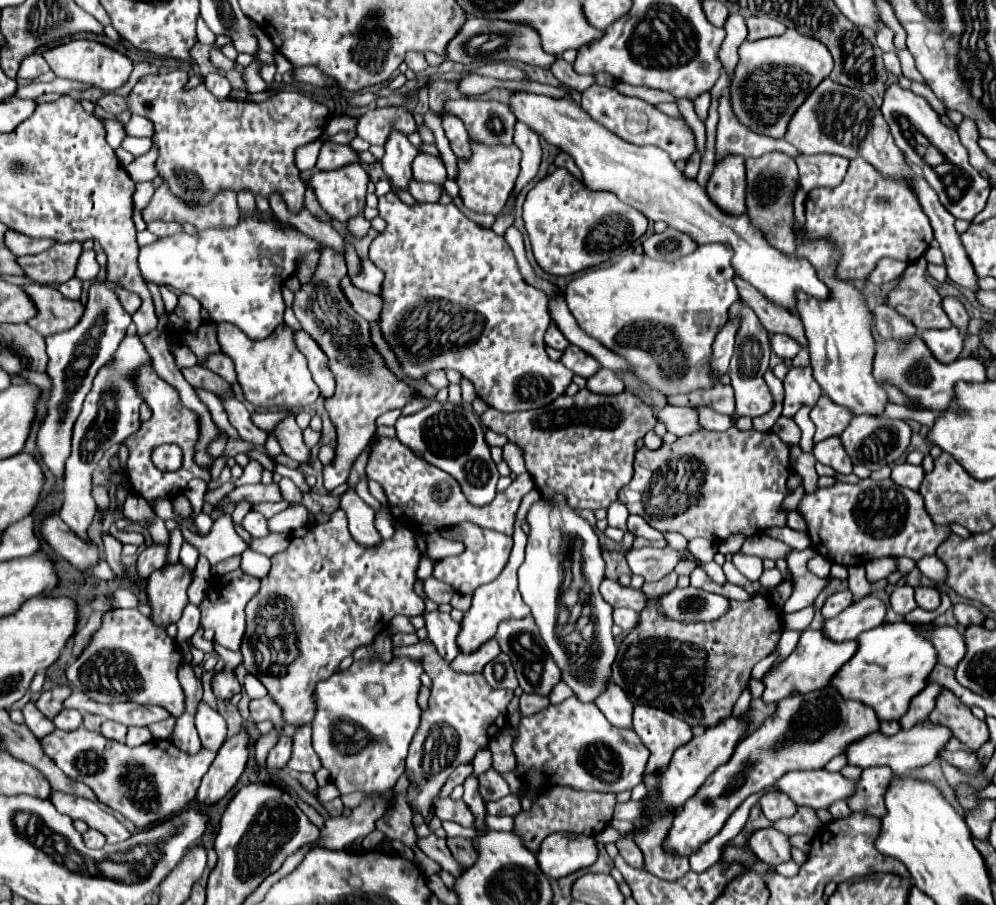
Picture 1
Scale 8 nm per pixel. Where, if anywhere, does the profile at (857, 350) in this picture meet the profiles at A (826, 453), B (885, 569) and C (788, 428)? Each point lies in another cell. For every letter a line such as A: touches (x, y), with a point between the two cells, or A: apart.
A: apart
B: apart
C: apart

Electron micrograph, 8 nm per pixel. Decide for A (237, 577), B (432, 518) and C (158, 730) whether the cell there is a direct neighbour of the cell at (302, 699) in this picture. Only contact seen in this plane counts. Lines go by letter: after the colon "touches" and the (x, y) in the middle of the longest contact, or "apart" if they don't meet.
A: touches (245, 614)
B: touches (407, 527)
C: apart

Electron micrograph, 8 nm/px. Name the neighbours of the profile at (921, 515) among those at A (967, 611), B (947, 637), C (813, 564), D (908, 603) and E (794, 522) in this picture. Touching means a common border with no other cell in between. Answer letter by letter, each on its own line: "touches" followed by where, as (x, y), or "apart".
A: apart
B: apart
C: touches (825, 557)
D: apart
E: touches (803, 517)

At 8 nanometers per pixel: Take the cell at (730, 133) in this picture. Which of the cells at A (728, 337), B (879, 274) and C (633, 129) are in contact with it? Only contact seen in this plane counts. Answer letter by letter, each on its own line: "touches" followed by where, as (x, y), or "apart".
A: apart
B: apart
C: apart

